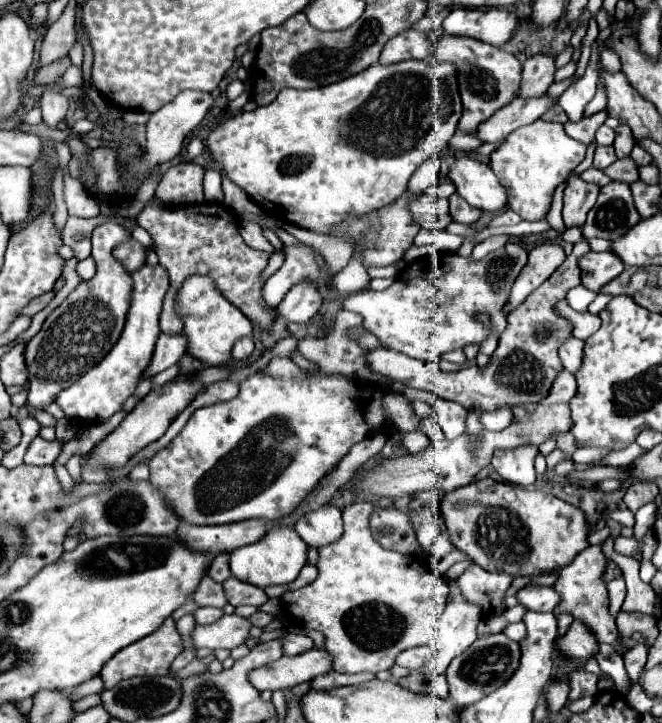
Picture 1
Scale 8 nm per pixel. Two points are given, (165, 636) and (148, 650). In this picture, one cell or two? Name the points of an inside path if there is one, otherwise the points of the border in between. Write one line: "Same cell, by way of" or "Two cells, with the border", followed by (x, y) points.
Same cell, by way of (161, 648)

